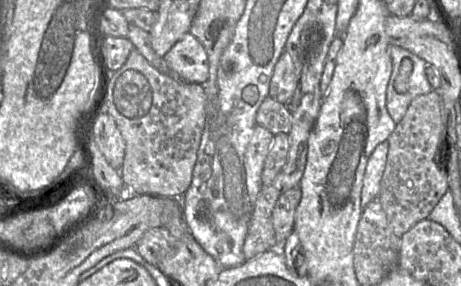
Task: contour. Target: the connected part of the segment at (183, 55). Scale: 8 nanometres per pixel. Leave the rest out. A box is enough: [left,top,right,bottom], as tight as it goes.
[163,32,209,85]

